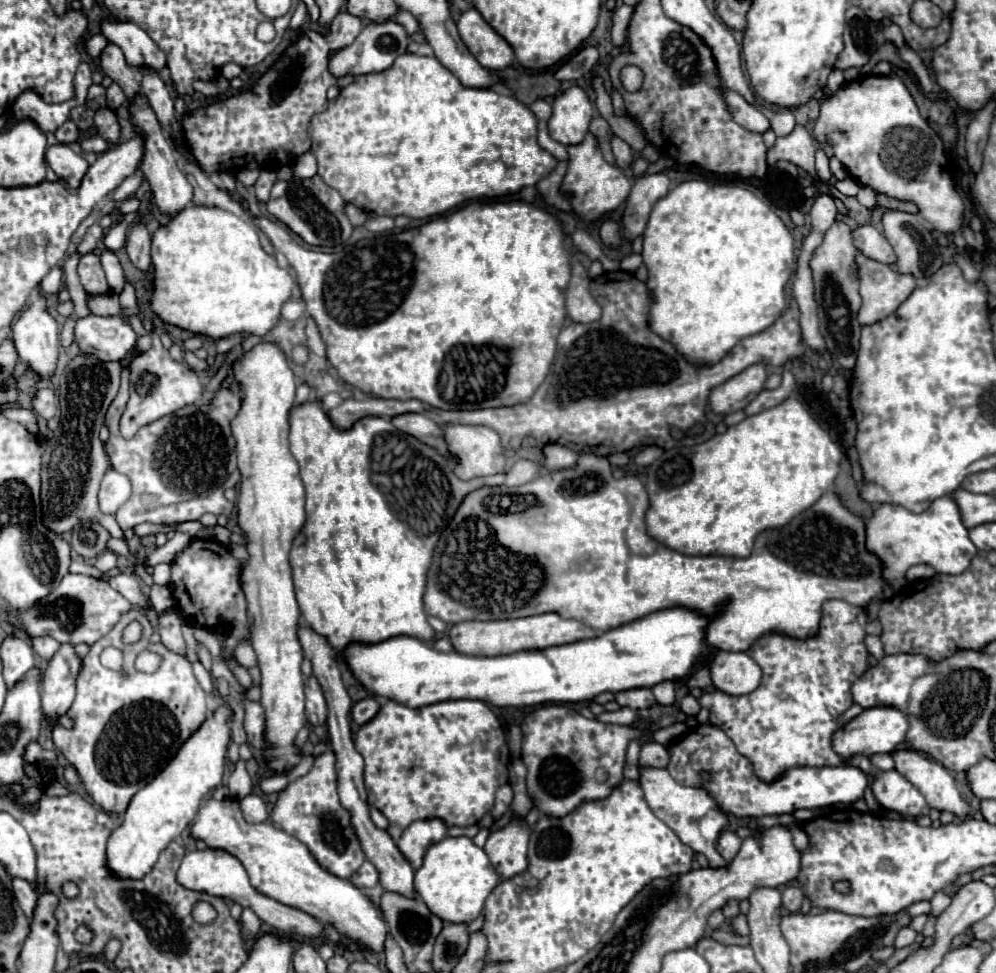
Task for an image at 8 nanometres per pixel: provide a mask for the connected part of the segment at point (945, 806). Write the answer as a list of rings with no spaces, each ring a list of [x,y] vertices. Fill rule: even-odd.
[[[901,750],[901,752],[893,752],[893,760],[895,760],[895,770],[905,776],[927,800],[927,804],[931,808],[937,808],[937,810],[947,810],[951,814],[955,814],[957,818],[965,820],[967,816],[973,818],[975,816],[975,808],[963,800],[963,796],[959,794],[957,786],[955,786],[955,780],[953,776],[935,760],[931,758],[925,758],[923,754],[915,752],[915,750]]]

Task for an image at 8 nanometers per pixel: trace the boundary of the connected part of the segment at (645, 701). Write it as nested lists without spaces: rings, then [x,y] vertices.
[[[633,688],[633,690],[625,690],[625,692],[617,692],[615,702],[619,706],[641,710],[641,708],[649,708],[655,702],[655,698],[649,688]]]

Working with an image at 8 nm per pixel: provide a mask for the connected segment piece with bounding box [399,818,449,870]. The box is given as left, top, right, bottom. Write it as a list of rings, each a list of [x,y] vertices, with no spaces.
[[[441,818],[417,820],[403,832],[403,836],[399,840],[399,850],[405,854],[405,858],[417,870],[417,868],[421,868],[429,846],[443,840],[447,836],[447,830],[449,830],[449,826]]]

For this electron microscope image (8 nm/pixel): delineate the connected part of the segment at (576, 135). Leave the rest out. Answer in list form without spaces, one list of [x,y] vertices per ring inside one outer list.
[[[579,86],[559,94],[553,102],[553,116],[549,120],[549,136],[563,146],[581,144],[593,118],[593,106]]]

